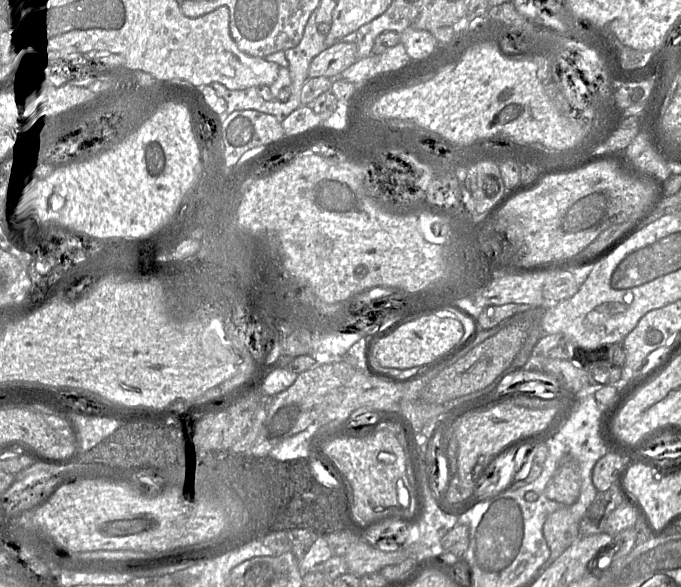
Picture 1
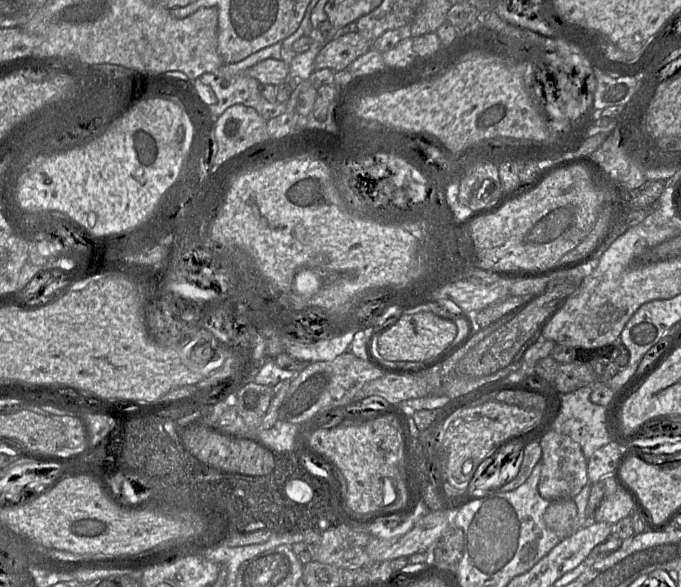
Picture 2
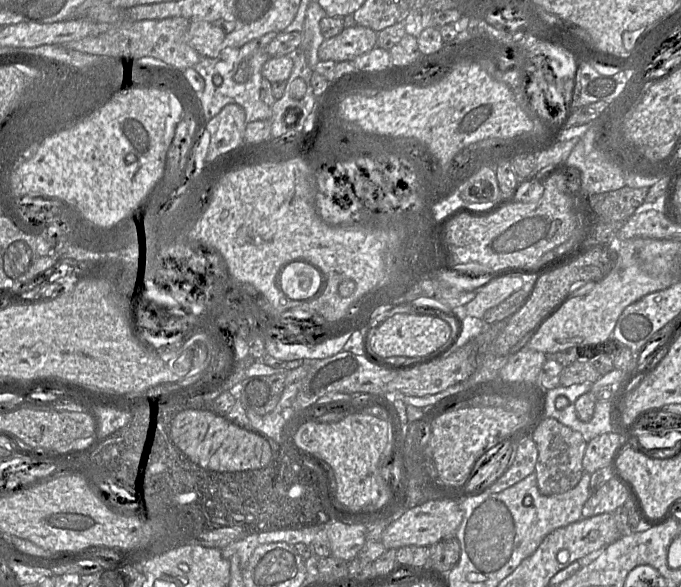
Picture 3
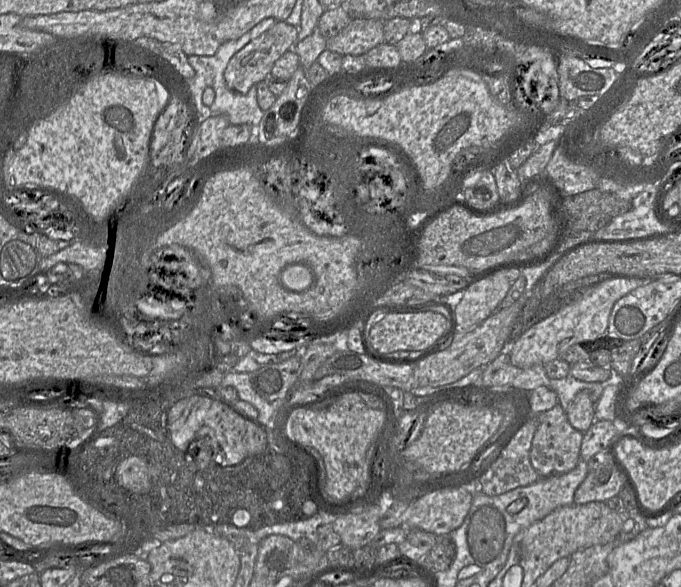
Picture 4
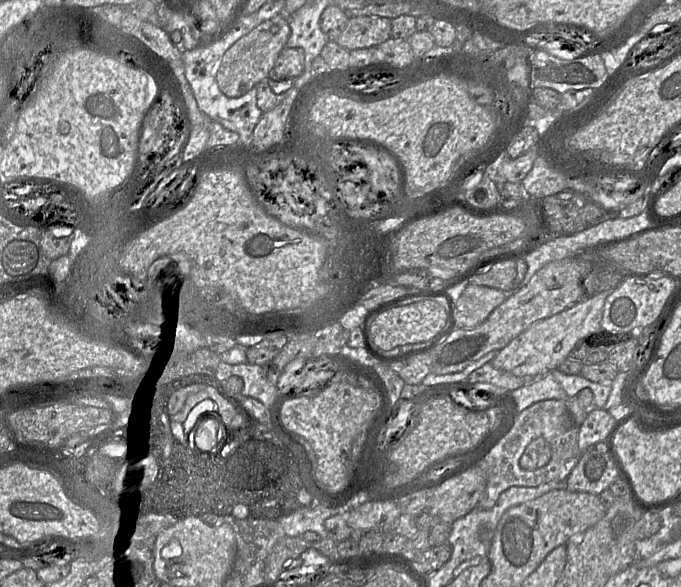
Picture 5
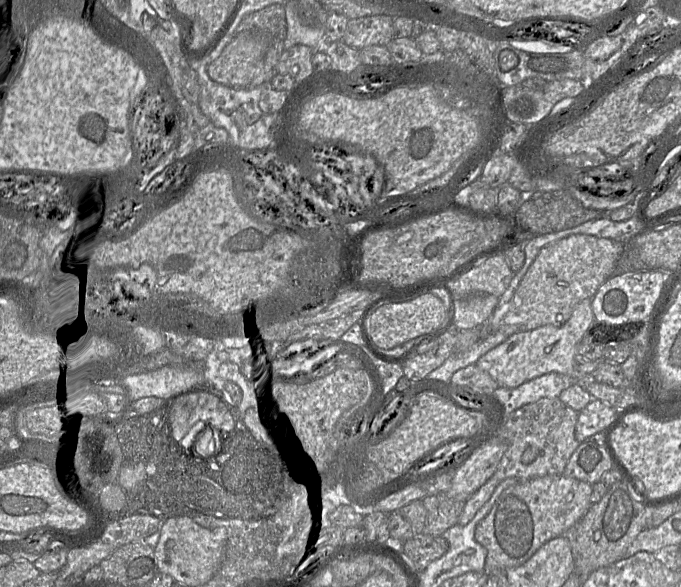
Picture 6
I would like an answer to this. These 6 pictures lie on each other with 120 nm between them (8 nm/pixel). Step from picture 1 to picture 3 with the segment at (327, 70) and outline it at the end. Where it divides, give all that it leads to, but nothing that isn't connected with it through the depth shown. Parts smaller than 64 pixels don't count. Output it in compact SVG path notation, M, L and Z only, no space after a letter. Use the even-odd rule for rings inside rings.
M355 25L344 28L341 33L324 39L318 49L318 59L335 62L353 60L376 46L377 32L371 28Z

